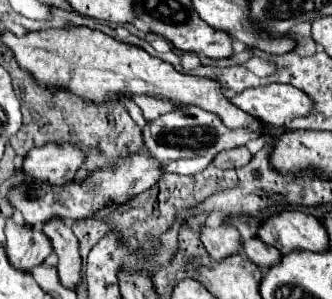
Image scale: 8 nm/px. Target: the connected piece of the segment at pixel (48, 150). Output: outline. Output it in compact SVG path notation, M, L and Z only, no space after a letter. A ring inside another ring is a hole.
M46 143L36 147L24 159L22 171L52 185L64 185L84 163L84 151L74 143Z

